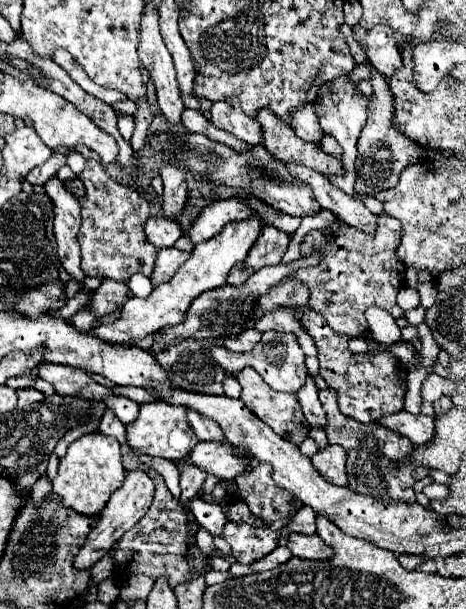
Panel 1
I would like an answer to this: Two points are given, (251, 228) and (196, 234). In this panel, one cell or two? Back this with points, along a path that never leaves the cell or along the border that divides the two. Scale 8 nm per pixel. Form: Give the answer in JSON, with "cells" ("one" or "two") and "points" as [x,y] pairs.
{"cells":"two","points":[[196,245],[220,234],[230,221],[247,219],[256,215]]}

